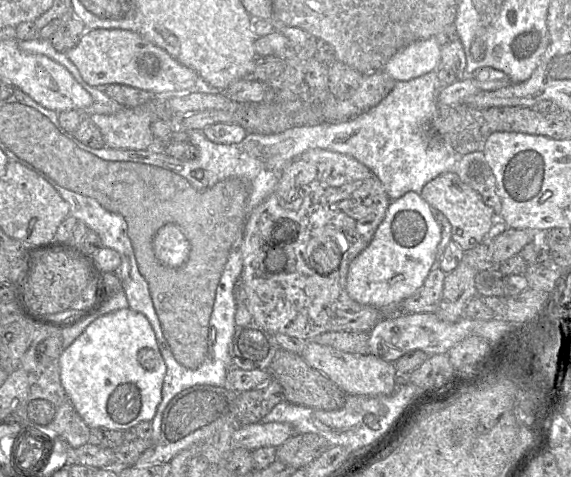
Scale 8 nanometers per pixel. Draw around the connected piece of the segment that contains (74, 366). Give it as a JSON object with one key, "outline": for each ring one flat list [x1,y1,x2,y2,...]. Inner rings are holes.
{"outline":[[131,308,118,309,94,320,84,332,60,356,61,384,70,398,74,408,89,428,105,428,109,430,124,430,136,426,142,421,152,421,162,399,162,386,167,372,167,366,158,347,158,342,152,325,147,317]]}

